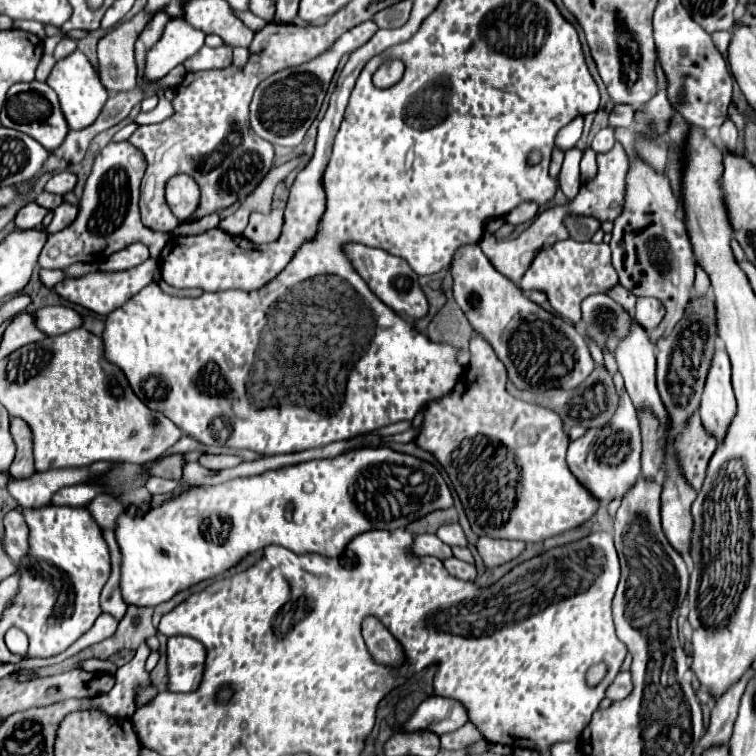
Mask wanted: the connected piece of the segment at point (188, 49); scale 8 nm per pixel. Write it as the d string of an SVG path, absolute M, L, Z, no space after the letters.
M171 19L159 43L147 53L145 77L159 79L167 75L169 69L183 63L187 57L195 55L203 47L203 41L205 41L203 31L191 27L187 21Z

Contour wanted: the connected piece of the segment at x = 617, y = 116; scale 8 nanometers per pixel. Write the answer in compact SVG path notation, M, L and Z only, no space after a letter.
M617 103L613 111L609 113L609 125L611 127L631 127L633 125L633 107L625 103Z

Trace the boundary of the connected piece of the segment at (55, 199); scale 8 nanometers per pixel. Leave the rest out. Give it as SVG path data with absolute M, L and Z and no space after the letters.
M43 191L39 197L37 197L37 203L39 205L43 205L43 207L47 207L47 209L55 209L57 205L61 205L65 199L61 197L61 195L53 195L53 193L49 193L49 191Z

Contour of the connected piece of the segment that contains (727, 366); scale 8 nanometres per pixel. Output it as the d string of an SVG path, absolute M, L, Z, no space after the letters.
M717 349L705 383L699 415L705 431L709 431L709 435L713 435L719 445L721 439L725 439L725 431L729 431L733 415L737 413L735 407L737 403L731 387L731 363L727 353Z

